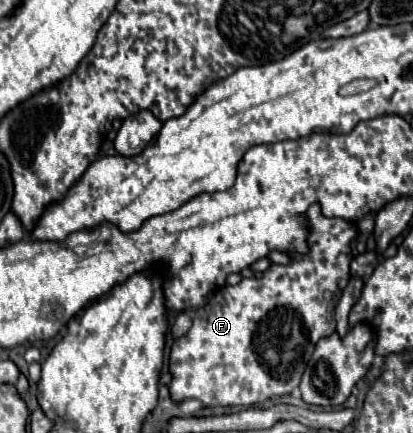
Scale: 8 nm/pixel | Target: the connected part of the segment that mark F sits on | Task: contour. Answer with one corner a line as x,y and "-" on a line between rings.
312,205
306,211
306,217
310,221
310,251
306,255
296,255
288,265
272,265
260,279
244,279
238,285
226,285
208,301
208,305
192,313
190,331
176,339
170,349
172,381
168,387
172,401
180,403
186,399
198,399
204,407
250,407
272,397
288,395
300,385
302,371
314,345
336,331
334,305
338,303
342,289
348,285
352,241
356,239
354,223
322,217
318,205

